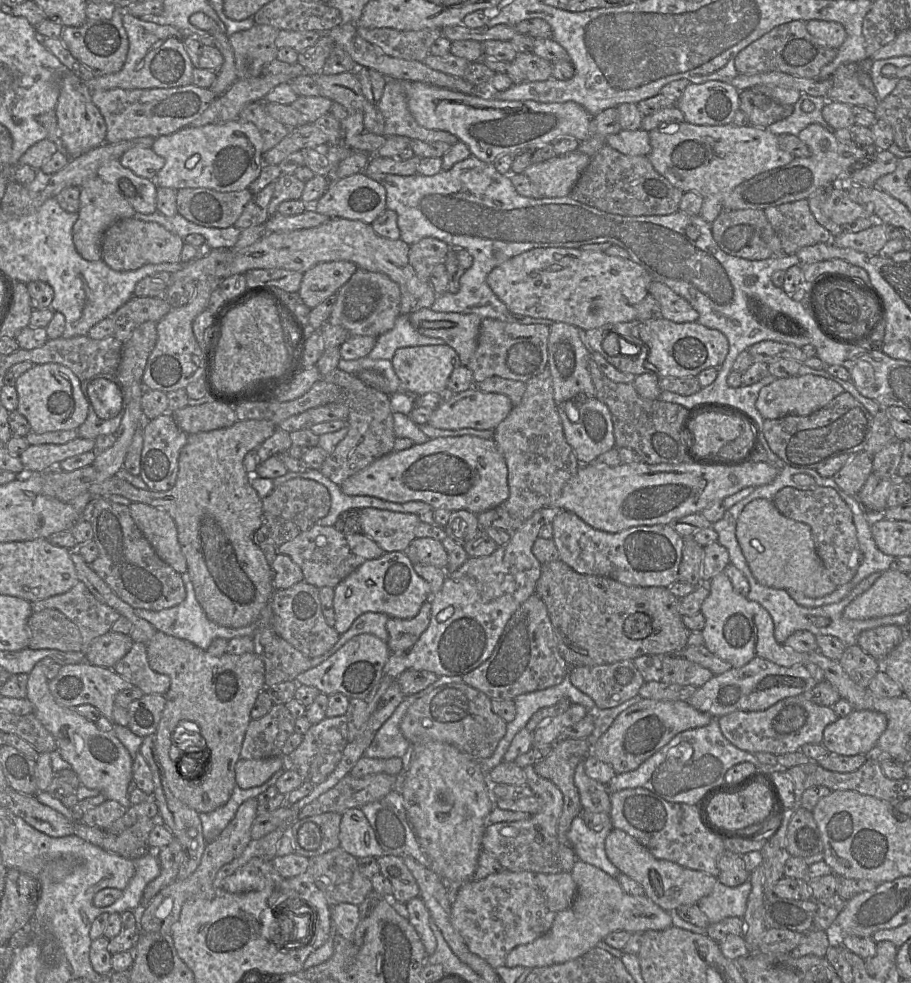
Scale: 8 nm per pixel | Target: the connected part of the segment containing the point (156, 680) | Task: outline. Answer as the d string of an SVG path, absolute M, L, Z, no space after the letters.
M134 642L130 651L120 659L112 669L125 680L139 687L144 694L165 695L169 690L170 678L165 674L157 673L151 669L147 658L146 645L144 643Z

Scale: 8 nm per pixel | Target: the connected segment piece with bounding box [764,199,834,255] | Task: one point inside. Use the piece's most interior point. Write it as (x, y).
(795, 225)

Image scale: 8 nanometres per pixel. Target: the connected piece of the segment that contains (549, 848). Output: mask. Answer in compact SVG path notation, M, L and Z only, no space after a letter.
M533 766L523 768L527 786L542 802L541 810L527 820L488 823L482 838L482 849L492 854L504 869L544 874L561 872L559 859L558 820L563 808L563 794L550 780L539 776Z

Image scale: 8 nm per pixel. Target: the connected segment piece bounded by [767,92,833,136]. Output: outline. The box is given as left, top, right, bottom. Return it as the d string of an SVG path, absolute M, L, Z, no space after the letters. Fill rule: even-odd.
M800 92L800 99L793 105L793 113L787 118L771 124L767 129L777 136L781 134L798 136L804 128L810 124L817 123L832 132L833 128L822 116L822 109L827 101L825 97L811 96L806 92ZM803 100L809 100L813 103L814 109L811 112L803 111L801 106Z

